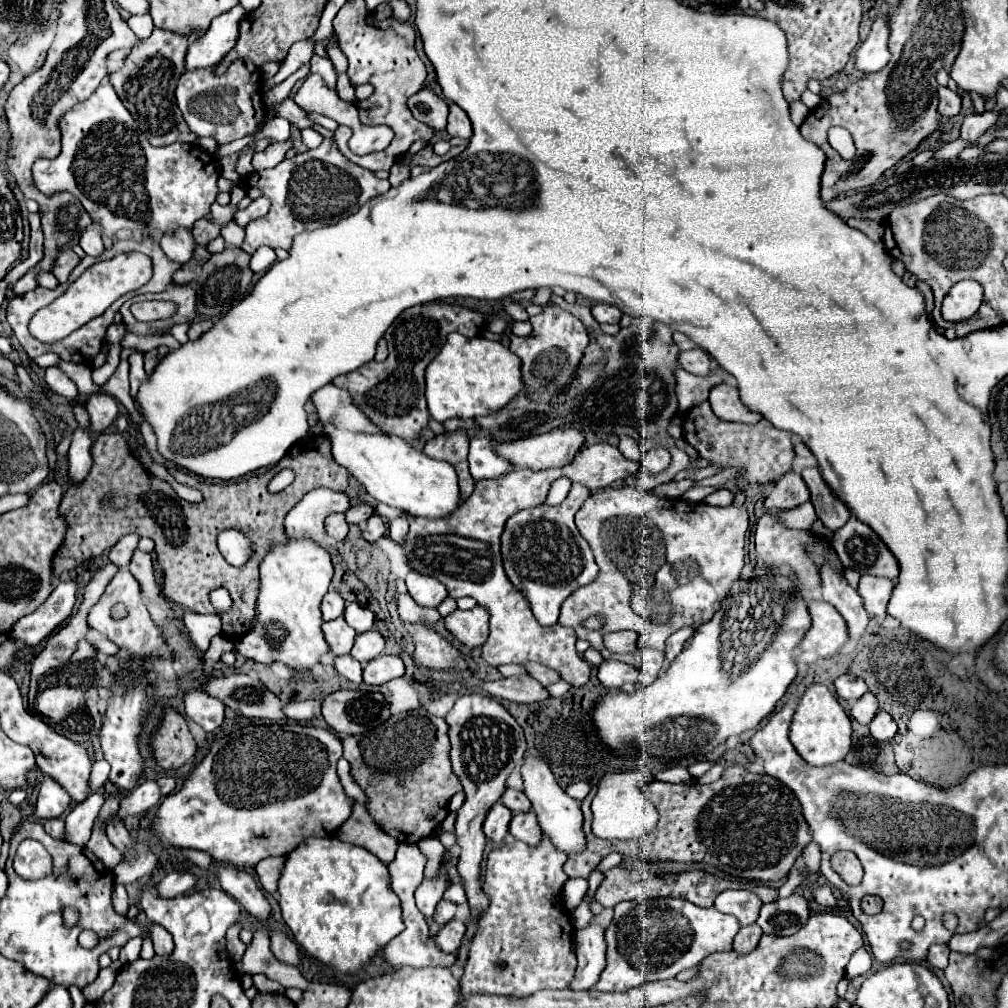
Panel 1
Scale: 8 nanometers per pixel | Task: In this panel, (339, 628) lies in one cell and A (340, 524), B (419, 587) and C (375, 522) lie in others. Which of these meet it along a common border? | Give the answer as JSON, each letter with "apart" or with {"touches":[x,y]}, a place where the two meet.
{"A":"apart","B":"apart","C":"apart"}

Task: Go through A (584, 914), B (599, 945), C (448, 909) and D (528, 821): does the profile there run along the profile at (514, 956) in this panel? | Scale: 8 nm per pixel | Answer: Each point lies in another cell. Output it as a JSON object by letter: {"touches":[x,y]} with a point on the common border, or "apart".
{"A":{"touches":[572,922]},"B":{"touches":[575,970]},"C":"apart","D":{"touches":[527,842]}}

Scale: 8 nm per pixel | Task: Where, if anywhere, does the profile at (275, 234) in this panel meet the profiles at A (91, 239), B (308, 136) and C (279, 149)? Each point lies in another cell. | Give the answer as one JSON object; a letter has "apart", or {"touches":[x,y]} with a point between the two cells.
{"A":"apart","B":{"touches":[318,146]},"C":{"touches":[272,167]}}

